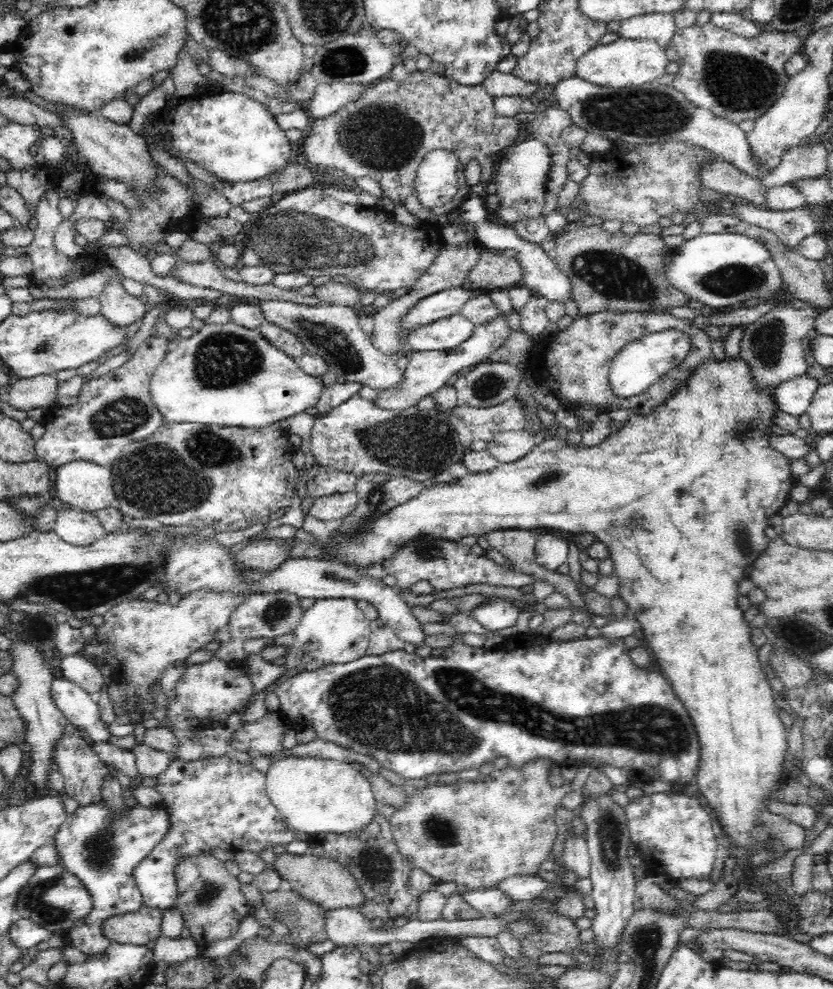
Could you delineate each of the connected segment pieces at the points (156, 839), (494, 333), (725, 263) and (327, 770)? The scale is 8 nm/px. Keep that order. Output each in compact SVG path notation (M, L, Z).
M104 800L88 807L78 807L72 813L67 815L63 826L53 838L55 852L59 856L59 864L79 878L84 887L91 893L94 901L94 908L84 919L74 923L70 929L64 929L60 933L63 935L65 944L72 948L77 948L80 952L90 955L100 955L106 952L111 946L111 941L104 936L101 930L101 924L106 918L116 916L117 913L128 913L140 908L143 905L141 892L133 878L134 869L140 860L164 838L164 835L170 831L172 820L170 813L162 806L145 807L132 805L122 809L117 815L112 813L112 809L104 803Z
M504 314L496 316L484 324L475 325L474 334L470 339L460 343L458 347L443 351L422 351L413 352L408 356L409 363L401 377L399 383L393 388L384 388L380 390L378 400L374 402L380 410L400 410L415 406L428 396L434 396L436 392L446 385L448 378L457 373L463 373L469 368L473 368L477 363L486 360L490 354L494 354L506 338L510 336L512 329L508 327L508 322Z
M700 233L674 248L674 254L665 266L665 278L684 294L696 298L715 311L722 306L736 307L744 300L758 298L764 301L784 289L778 265L773 262L764 244L740 233Z
M280 755L271 760L266 775L266 790L278 814L284 818L288 826L296 832L305 832L311 838L322 834L344 835L360 832L367 828L367 824L378 813L378 801L372 790L370 781L365 777L364 771L353 763L344 761L294 757L294 755Z

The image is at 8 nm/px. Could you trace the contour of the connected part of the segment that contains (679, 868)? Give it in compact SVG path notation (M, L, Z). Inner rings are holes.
M679 790L652 794L644 793L637 799L630 799L630 802L623 809L627 815L629 839L640 851L644 852L646 860L650 858L650 860L656 861L674 882L710 879L713 871L712 865L715 861L715 846L712 846L712 840L715 840L715 838L712 823L710 823L710 814L699 804L698 799L687 796Z

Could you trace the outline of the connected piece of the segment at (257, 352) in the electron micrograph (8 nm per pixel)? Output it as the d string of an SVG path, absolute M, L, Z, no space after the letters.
M206 324L189 338L179 338L178 342L172 341L176 346L170 348L154 372L150 383L150 397L152 403L159 409L166 423L200 423L213 424L220 427L267 427L269 424L290 418L295 414L304 412L306 408L315 406L319 402L322 393L322 382L318 378L312 378L312 373L304 371L300 357L292 357L280 348L276 348L266 340L257 329L244 328L243 325L234 324Z

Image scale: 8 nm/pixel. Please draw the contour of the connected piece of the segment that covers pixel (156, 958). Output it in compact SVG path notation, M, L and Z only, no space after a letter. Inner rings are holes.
M164 935L158 936L152 957L153 971L164 973L170 964L184 962L184 960L200 956L200 954L199 945L191 936L178 940Z

